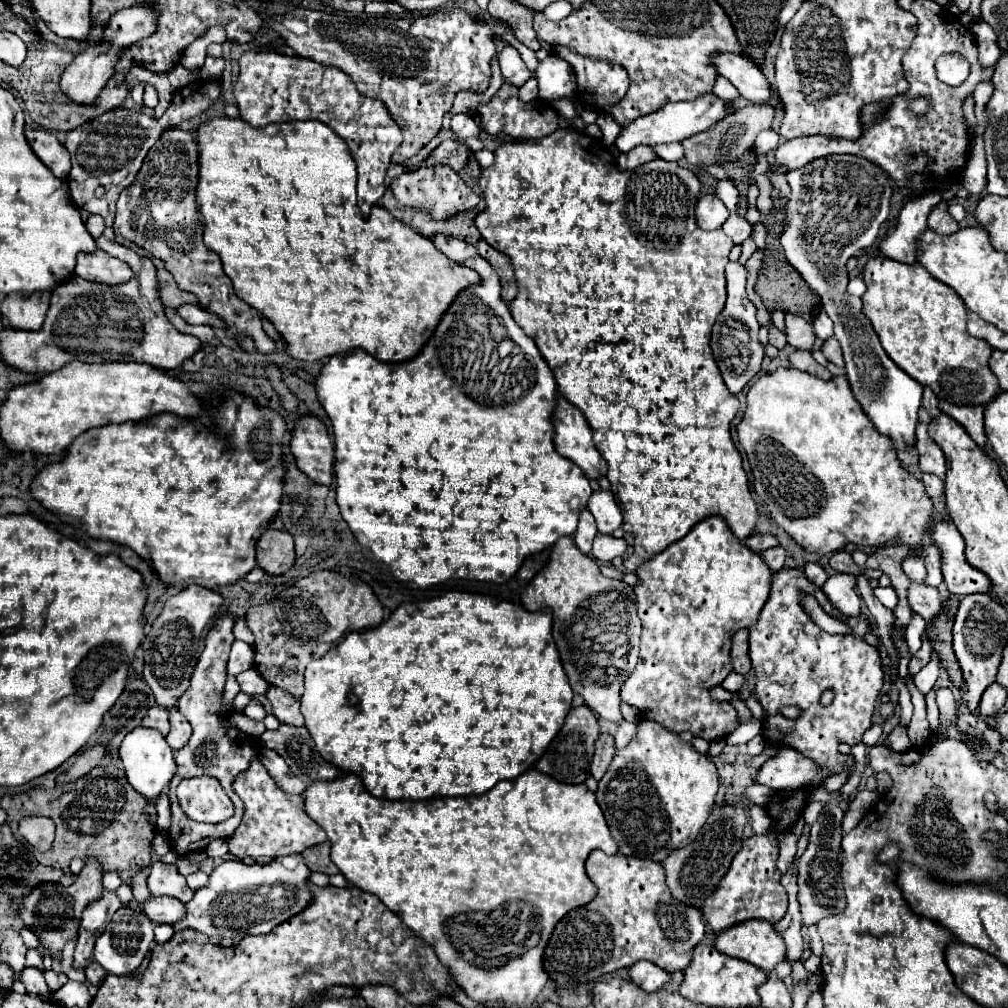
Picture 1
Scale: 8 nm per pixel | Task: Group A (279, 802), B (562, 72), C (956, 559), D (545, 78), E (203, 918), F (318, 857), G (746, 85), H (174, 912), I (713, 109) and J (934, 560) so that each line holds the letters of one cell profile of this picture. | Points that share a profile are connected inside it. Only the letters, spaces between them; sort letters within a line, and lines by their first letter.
A
B D
C
E
F
G
H
I
J

